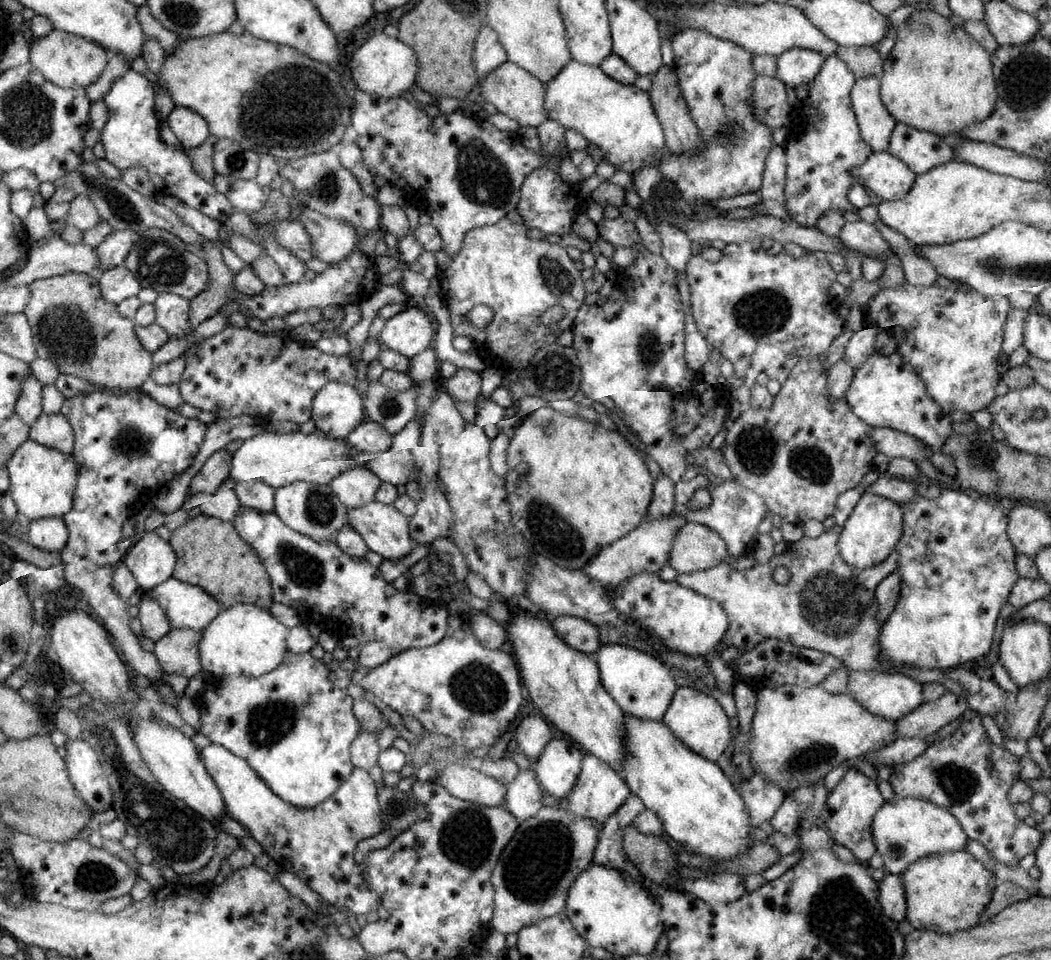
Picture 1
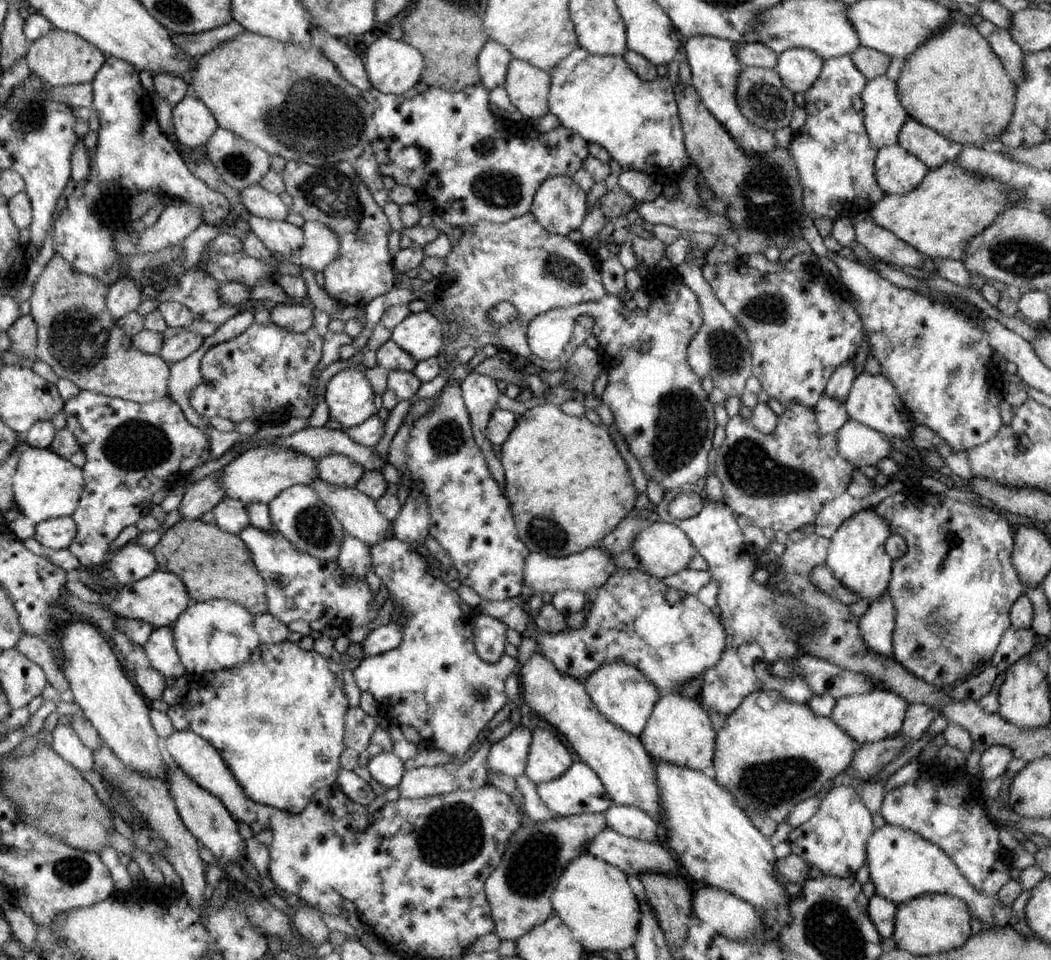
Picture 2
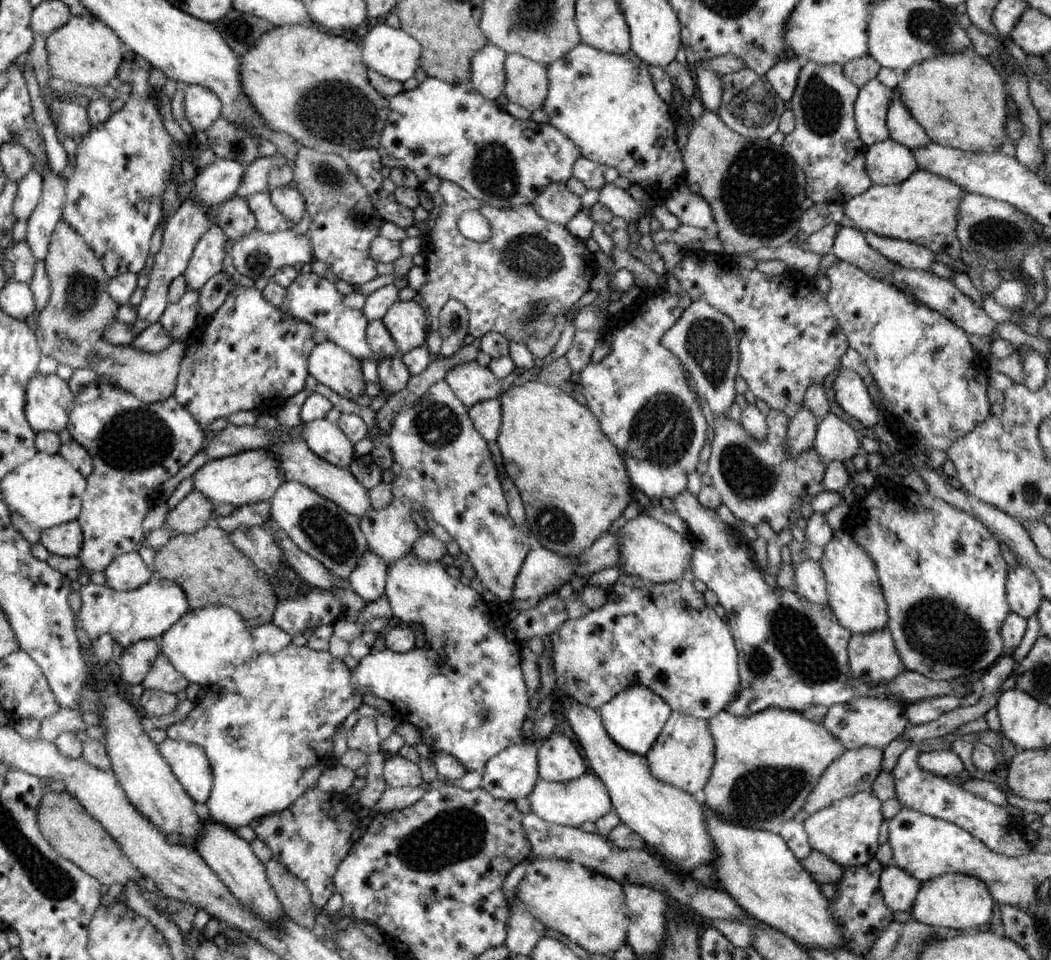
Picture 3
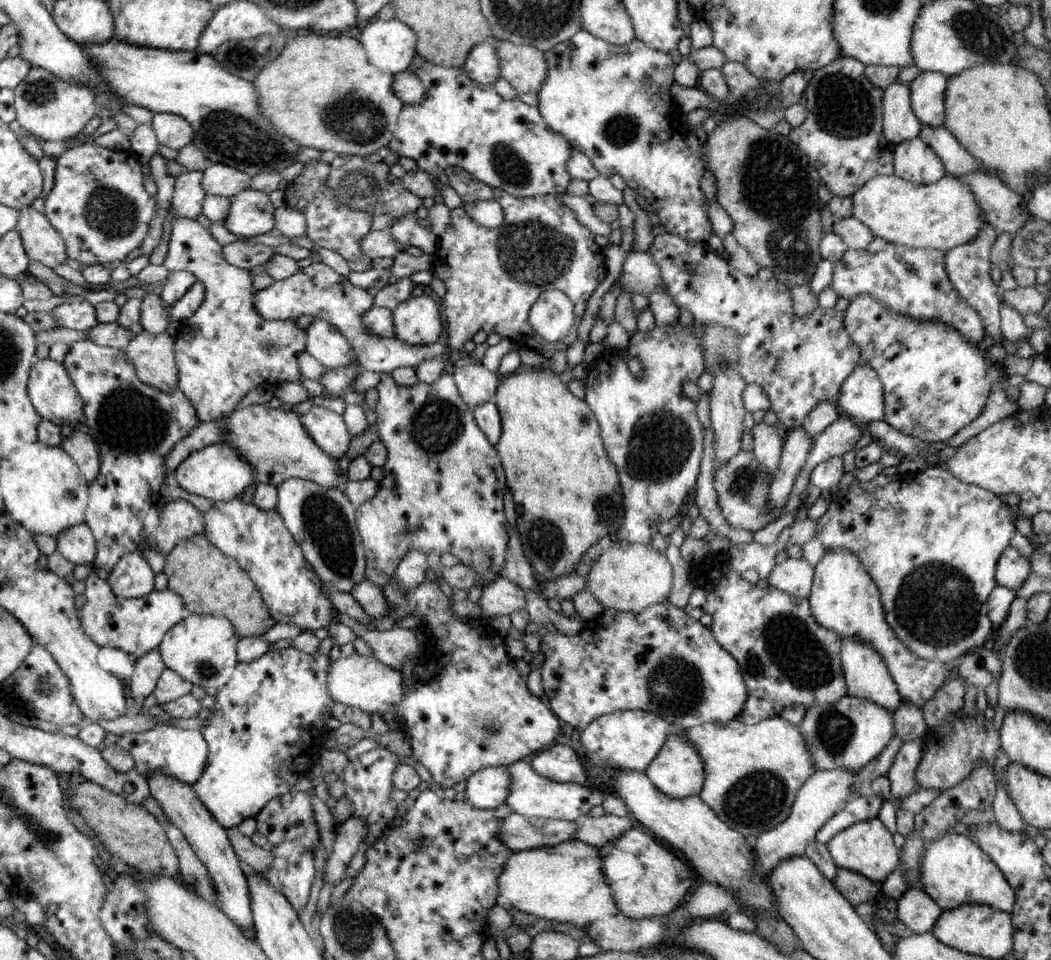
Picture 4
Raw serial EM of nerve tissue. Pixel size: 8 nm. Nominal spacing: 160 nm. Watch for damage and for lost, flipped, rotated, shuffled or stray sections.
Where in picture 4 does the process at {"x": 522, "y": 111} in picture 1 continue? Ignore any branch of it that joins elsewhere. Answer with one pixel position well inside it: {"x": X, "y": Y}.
{"x": 524, "y": 67}

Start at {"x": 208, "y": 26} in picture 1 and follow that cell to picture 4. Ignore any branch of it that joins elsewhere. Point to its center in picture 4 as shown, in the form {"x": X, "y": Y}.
{"x": 169, "y": 16}

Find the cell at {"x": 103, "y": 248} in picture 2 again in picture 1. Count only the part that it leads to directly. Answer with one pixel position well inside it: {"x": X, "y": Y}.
{"x": 132, "y": 138}

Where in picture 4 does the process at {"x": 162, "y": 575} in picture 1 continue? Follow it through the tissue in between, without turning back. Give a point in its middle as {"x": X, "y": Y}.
{"x": 134, "y": 577}

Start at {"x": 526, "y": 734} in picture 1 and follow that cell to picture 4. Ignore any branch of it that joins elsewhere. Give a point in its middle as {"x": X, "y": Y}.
{"x": 487, "y": 790}

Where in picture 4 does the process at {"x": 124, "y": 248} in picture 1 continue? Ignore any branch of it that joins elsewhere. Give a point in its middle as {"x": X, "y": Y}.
{"x": 221, "y": 181}

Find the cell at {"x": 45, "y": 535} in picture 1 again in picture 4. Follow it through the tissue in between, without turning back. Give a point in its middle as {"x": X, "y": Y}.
{"x": 78, "y": 545}

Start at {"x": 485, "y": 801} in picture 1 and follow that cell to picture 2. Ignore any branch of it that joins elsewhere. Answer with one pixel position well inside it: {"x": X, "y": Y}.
{"x": 430, "y": 781}

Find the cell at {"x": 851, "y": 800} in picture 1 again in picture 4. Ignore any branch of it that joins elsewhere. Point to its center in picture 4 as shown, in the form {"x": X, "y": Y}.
{"x": 868, "y": 848}

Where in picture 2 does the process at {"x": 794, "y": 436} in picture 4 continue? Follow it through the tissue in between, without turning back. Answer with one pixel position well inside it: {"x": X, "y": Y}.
{"x": 831, "y": 415}

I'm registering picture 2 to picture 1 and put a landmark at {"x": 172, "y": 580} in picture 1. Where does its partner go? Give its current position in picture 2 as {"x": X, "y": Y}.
{"x": 161, "y": 573}

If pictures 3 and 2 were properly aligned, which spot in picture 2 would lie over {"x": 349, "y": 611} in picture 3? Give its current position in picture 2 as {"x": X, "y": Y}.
{"x": 337, "y": 609}

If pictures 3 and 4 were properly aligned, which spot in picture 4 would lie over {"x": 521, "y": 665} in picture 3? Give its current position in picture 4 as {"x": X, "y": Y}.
{"x": 507, "y": 677}

